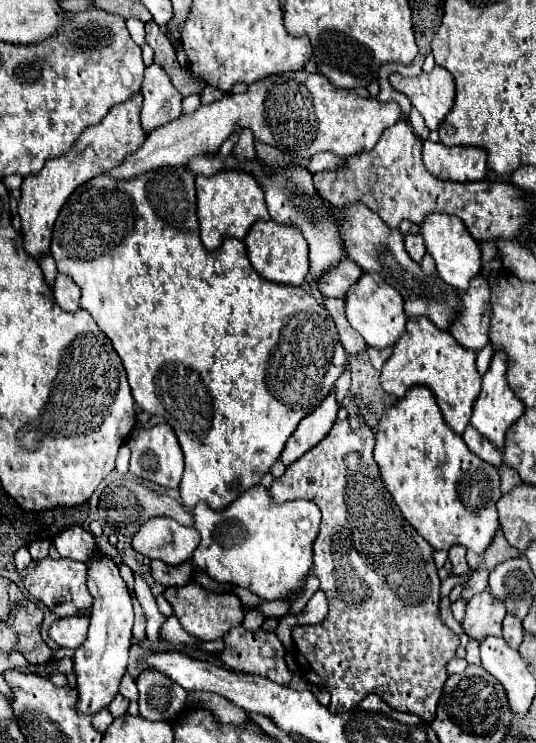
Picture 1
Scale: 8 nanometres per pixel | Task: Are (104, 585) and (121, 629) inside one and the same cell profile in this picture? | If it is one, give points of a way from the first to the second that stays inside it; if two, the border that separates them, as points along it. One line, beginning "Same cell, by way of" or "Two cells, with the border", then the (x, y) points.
Same cell, by way of (112, 607)

